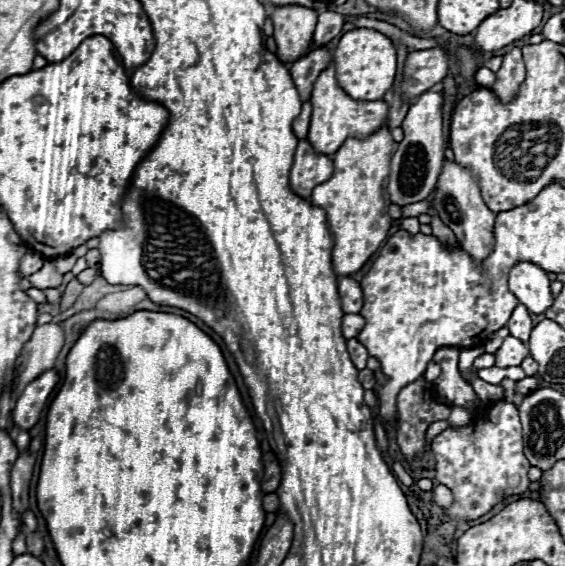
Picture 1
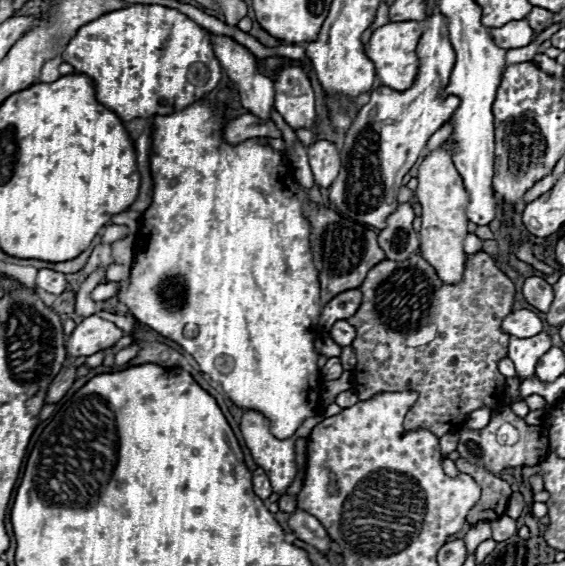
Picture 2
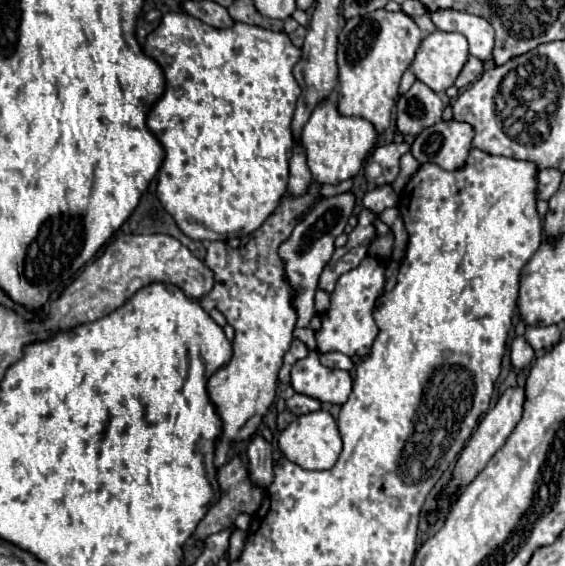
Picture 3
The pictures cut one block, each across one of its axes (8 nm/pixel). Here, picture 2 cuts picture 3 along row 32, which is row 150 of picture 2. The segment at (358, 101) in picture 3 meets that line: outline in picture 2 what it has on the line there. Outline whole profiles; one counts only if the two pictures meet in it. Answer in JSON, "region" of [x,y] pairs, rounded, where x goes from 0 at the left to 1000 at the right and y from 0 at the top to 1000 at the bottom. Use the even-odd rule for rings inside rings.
{"region":[[[772,21],[758,32],[736,95],[740,131],[722,159],[690,159],[683,152],[658,159],[655,180],[641,187],[627,219],[609,237],[602,307],[584,329],[584,357],[598,378],[669,406],[683,399],[683,382],[704,364],[712,314],[754,261],[758,244],[793,216],[814,184],[811,170],[786,170],[804,120],[804,85],[793,71],[793,46],[782,25]]]}

